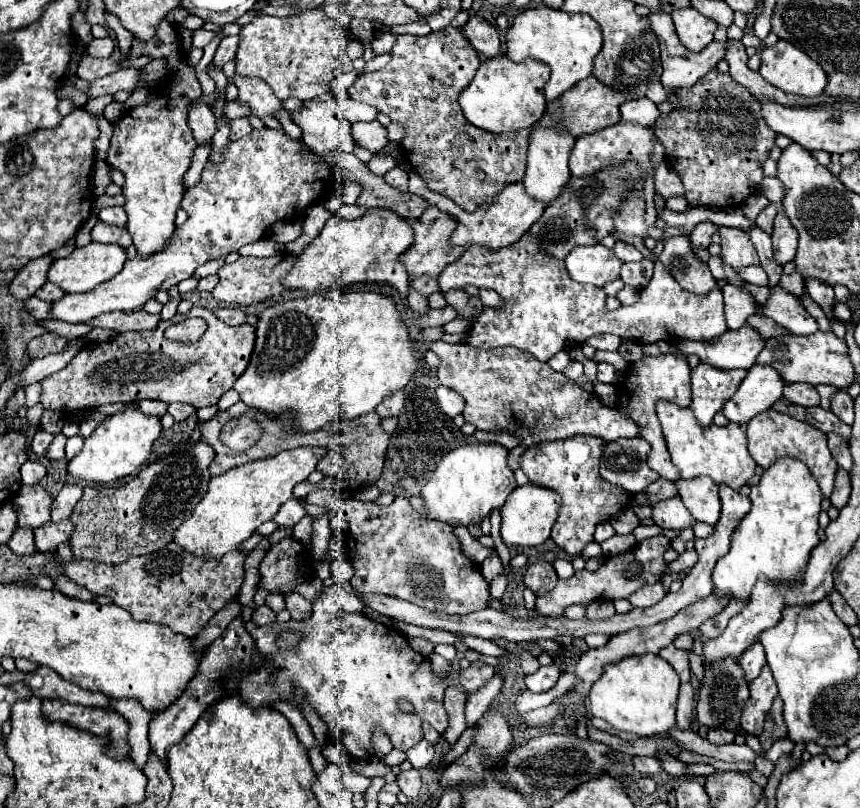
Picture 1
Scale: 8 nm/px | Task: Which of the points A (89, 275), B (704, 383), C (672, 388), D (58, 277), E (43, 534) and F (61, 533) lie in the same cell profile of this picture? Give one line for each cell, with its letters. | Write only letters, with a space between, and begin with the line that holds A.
A D
B
C
E F

